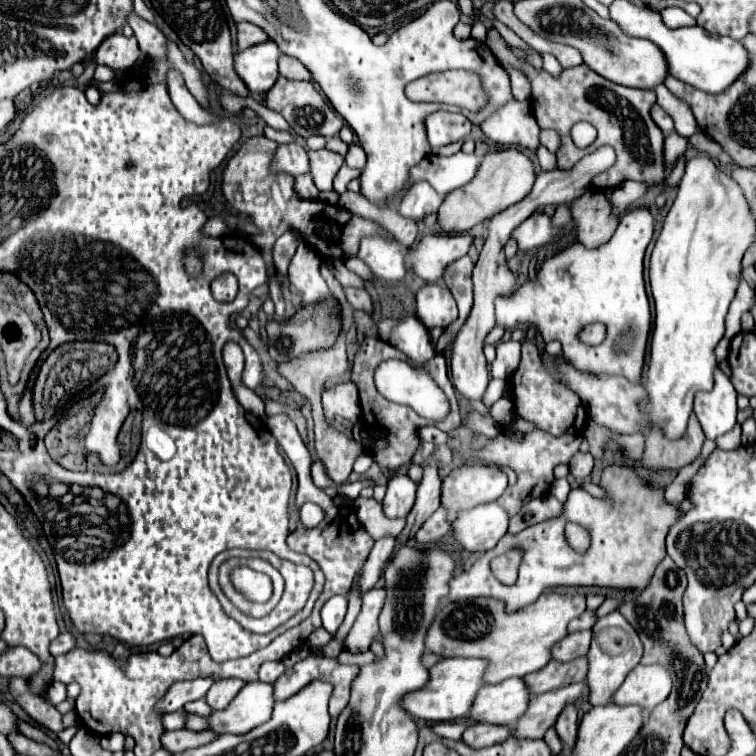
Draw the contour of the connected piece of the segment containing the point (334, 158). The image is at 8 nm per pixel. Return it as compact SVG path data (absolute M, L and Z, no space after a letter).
M295 136L297 144L301 144L311 160L311 176L319 190L333 190L333 178L337 170L343 166L343 158L331 150L311 150L306 145L303 136Z

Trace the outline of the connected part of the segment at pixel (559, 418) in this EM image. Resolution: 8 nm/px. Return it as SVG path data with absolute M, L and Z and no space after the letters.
M523 342L523 352L521 352L521 364L519 368L513 372L511 380L509 380L509 388L511 388L511 400L515 406L515 414L531 424L535 424L539 430L549 432L553 436L561 436L565 432L571 434L583 434L585 424L587 424L587 414L585 408L579 400L579 396L575 392L571 392L569 388L565 388L563 384L555 382L551 378L551 374L547 374L547 370L541 366L539 360L539 350L535 344L531 342Z

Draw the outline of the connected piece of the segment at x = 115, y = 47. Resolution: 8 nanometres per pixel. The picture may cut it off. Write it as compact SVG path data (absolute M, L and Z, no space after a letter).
M113 34L103 44L97 48L97 64L105 64L115 70L115 74L121 78L125 70L139 66L143 60L143 54L139 50L137 38L123 36L123 34Z

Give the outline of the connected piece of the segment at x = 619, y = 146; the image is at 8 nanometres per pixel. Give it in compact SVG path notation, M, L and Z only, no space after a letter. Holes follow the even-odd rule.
M489 30L487 44L495 52L497 58L509 62L513 68L521 68L527 78L531 80L531 106L533 114L537 118L537 124L541 128L553 128L561 136L561 148L557 152L557 164L563 170L571 170L583 156L593 154L599 146L613 146L617 154L615 166L605 170L603 174L597 174L591 182L593 188L611 190L623 184L625 180L637 180L651 186L663 184L667 176L665 158L663 158L663 132L655 126L649 110L655 104L655 92L653 90L639 90L639 88L627 88L621 84L615 84L607 78L601 78L597 72L593 72L589 66L575 66L561 72L559 78L551 78L545 70L535 70L533 66L527 66L525 62L519 62L509 46L503 42L503 38ZM575 122L591 122L597 128L597 140L593 146L579 150L575 144L571 144L571 126Z

